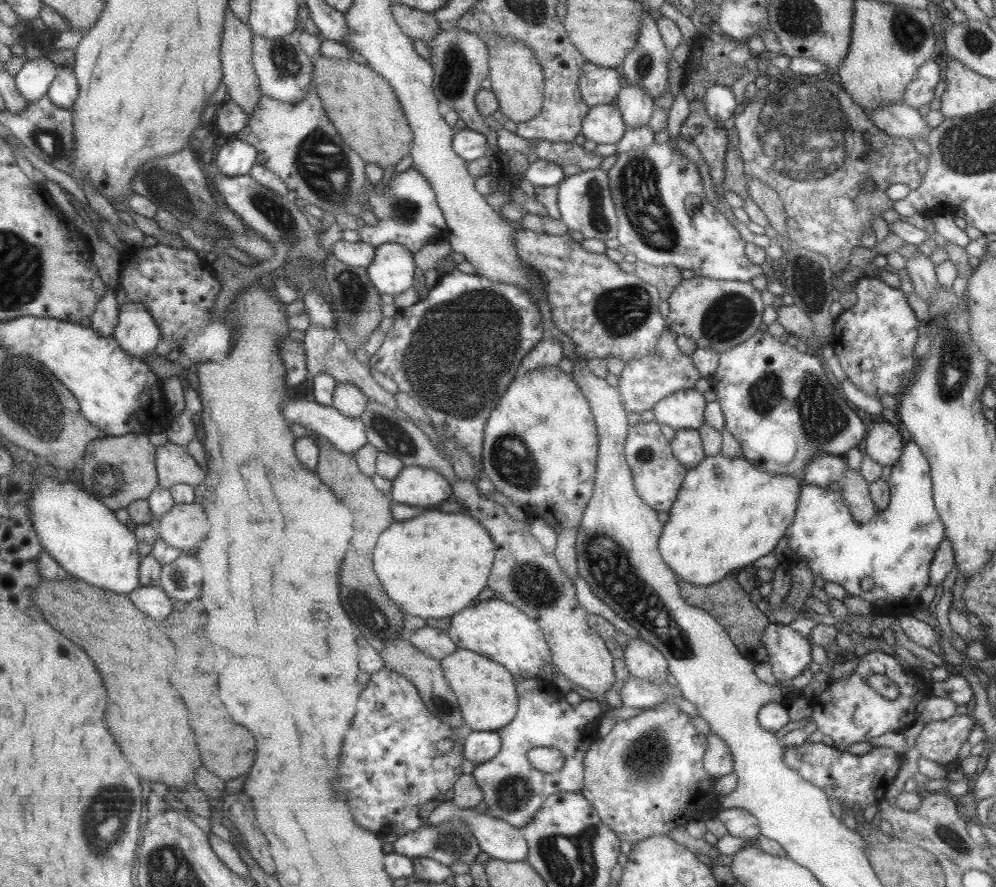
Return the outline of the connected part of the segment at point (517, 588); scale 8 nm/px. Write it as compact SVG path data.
M457 480L453 486L454 499L477 520L495 542L495 559L488 587L496 592L497 599L504 600L522 610L542 630L552 652L555 669L570 682L586 688L604 702L603 695L616 681L614 658L605 640L588 625L588 612L580 606L574 582L560 568L554 553L546 552L532 536L527 521L518 521L506 513L506 509L490 499L482 498L477 482Z

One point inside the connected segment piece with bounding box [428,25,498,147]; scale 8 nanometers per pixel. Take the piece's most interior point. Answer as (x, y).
(460, 59)

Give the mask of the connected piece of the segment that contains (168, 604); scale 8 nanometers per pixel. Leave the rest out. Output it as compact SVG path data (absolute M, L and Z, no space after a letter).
M140 586L128 595L134 607L146 616L161 622L171 616L173 601L159 586Z

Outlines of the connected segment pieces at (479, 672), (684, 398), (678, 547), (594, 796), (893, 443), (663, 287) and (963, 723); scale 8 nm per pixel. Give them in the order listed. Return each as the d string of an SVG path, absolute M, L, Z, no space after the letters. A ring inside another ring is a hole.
M457 649L440 664L457 696L464 723L472 731L497 732L512 722L518 712L519 703L516 678L504 666L465 649Z
M695 388L680 390L653 406L655 421L674 430L698 430L705 422L706 402Z
M722 454L716 456L706 457L698 466L689 469L683 480L682 486L678 491L678 496L669 510L669 519L663 524L662 534L658 539L658 548L664 562L668 565L668 568L676 574L676 576L686 582L692 584L698 584L698 586L710 586L715 582L720 582L730 572L738 570L738 568L744 568L748 564L752 564L755 560L758 560L761 556L766 556L768 553L772 553L778 540L785 536L786 529L794 520L797 513L797 504L799 499L799 492L801 486L805 482L795 476L786 476L785 474L770 474L763 470L758 470L755 466L752 466L751 462L748 462L743 456L730 458Z
M666 697L660 704L654 705L649 709L646 708L632 718L618 720L617 724L614 724L614 728L610 730L608 736L596 739L586 751L583 760L583 765L585 766L585 779L581 793L584 795L584 798L588 799L588 802L592 803L592 806L597 810L602 822L607 824L610 827L610 830L615 832L616 836L618 836L621 841L624 840L624 842L629 842L634 845L636 842L640 842L652 835L670 835L675 828L685 826L685 824L688 824L691 820L700 818L705 819L711 816L711 810L713 810L712 804L715 804L719 798L719 794L716 792L715 787L716 778L711 774L708 774L708 771L703 765L703 758L707 749L707 739L704 738L704 734L702 734L690 720L691 718L678 707L676 701L674 701L674 697Z
M890 422L870 426L863 443L867 454L882 466L895 465L905 447L904 438Z
M637 261L635 266L636 276L656 286L662 300L668 301L672 291L683 281L680 268L676 266L650 266L641 261Z
M956 713L948 720L926 723L916 738L916 748L922 758L938 762L948 772L960 765L958 752L978 723L966 714Z

